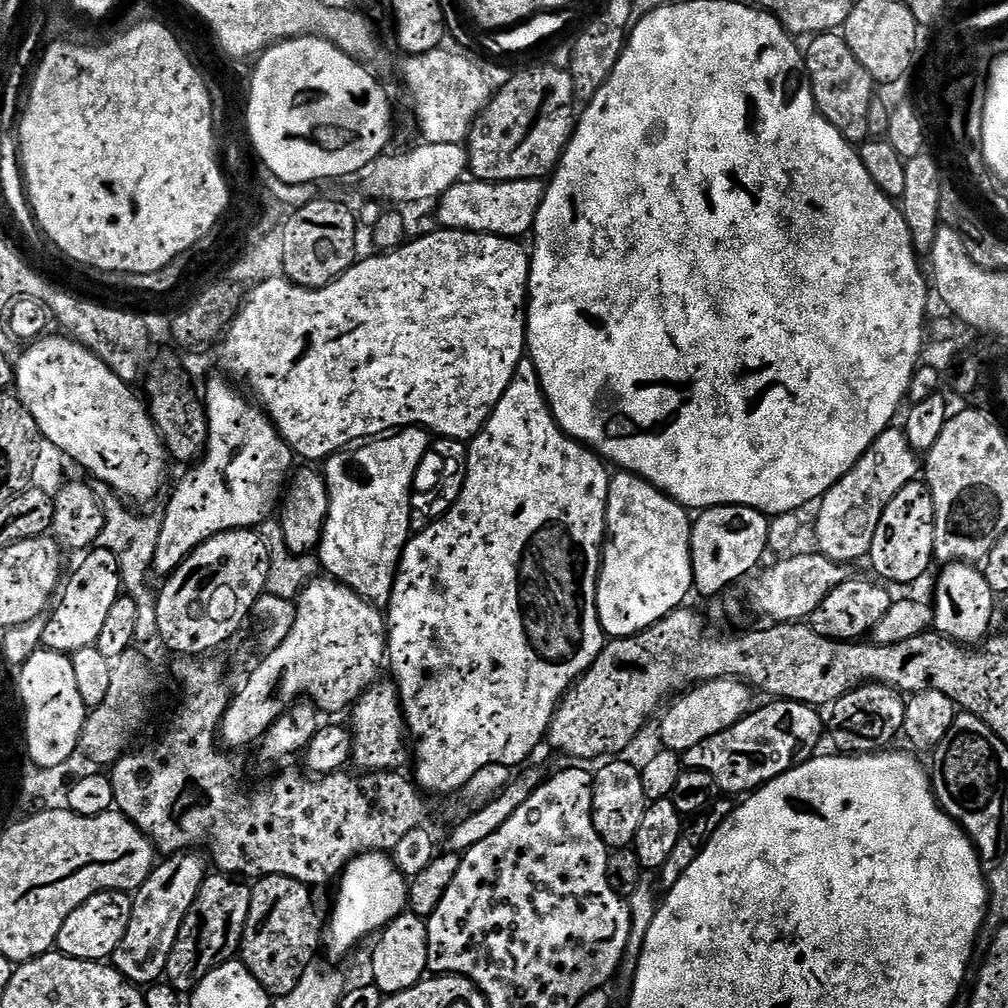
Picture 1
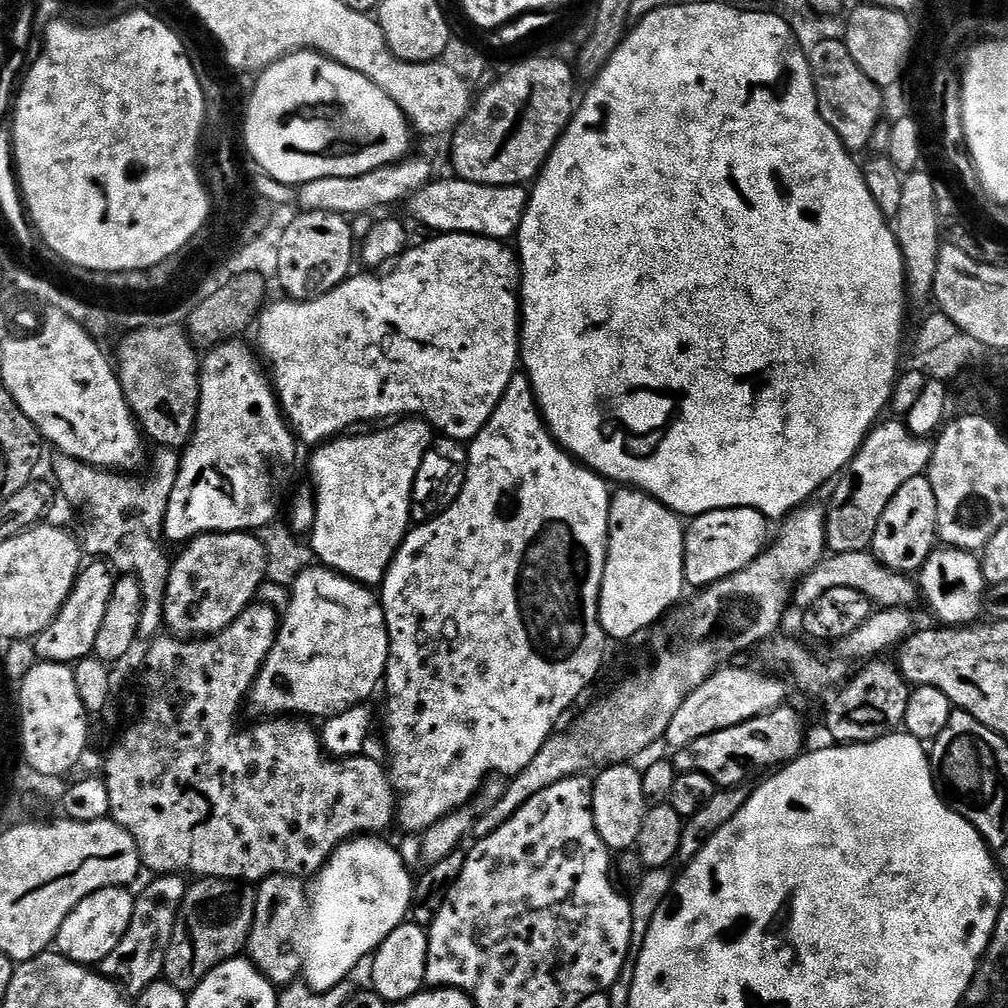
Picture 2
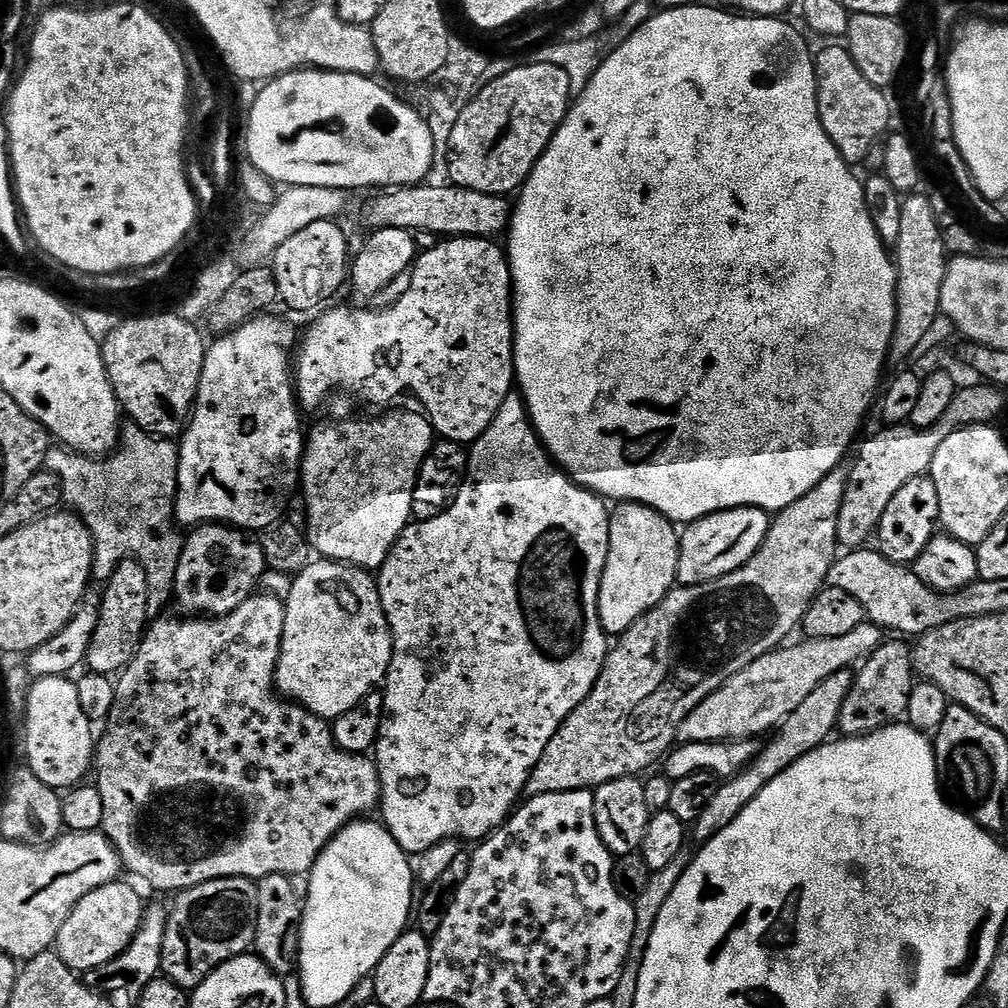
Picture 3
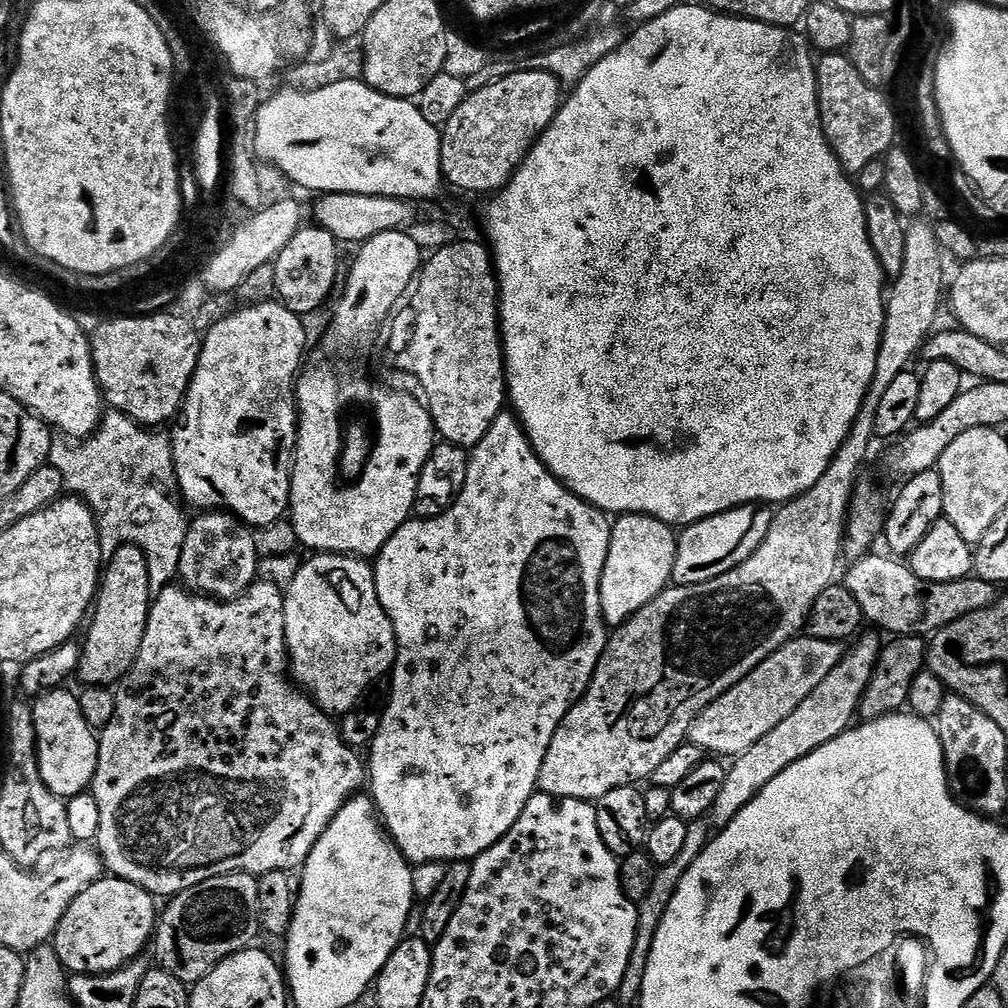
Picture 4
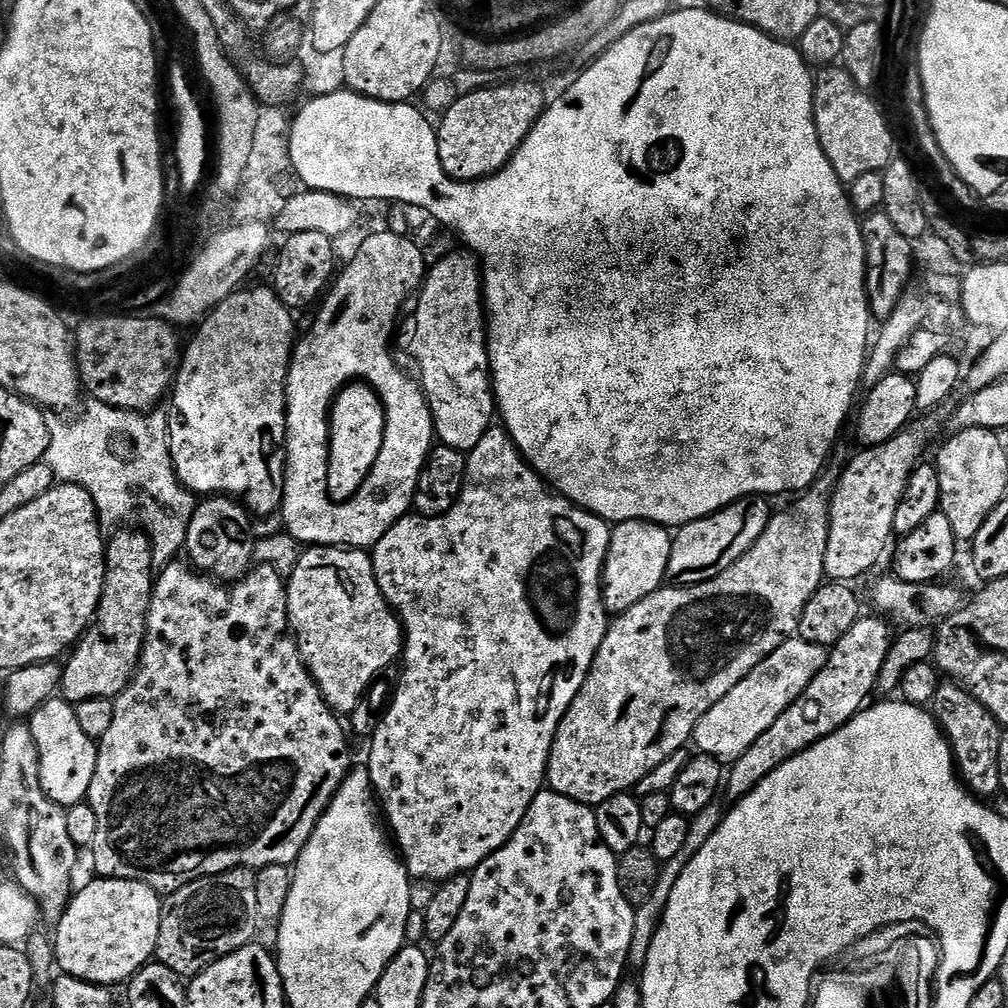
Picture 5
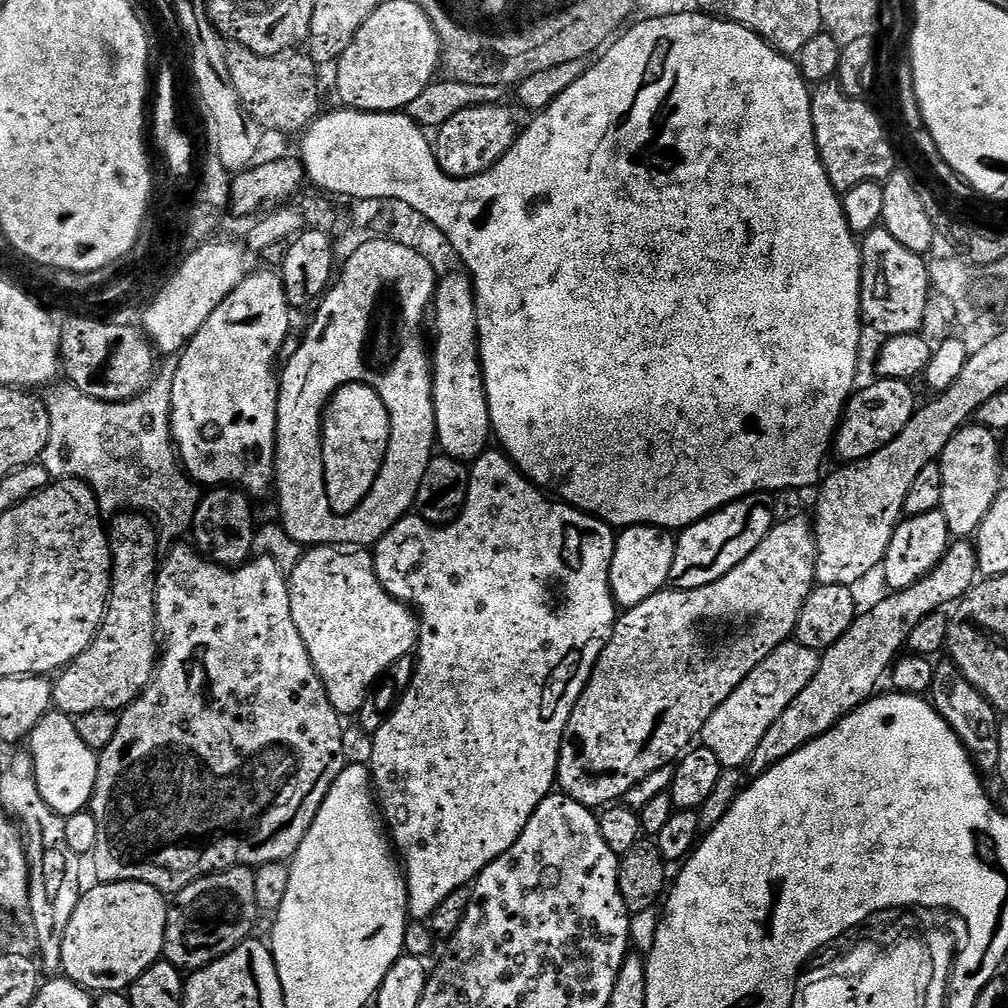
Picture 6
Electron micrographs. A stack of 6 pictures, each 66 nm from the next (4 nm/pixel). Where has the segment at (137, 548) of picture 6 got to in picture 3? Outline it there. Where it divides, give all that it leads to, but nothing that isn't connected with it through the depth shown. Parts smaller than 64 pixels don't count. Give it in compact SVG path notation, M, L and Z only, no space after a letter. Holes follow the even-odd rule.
M122 560L105 584L108 585L104 588L104 601L98 604L100 617L92 635L86 664L91 671L112 676L123 672L135 658L150 623L146 570L136 560Z

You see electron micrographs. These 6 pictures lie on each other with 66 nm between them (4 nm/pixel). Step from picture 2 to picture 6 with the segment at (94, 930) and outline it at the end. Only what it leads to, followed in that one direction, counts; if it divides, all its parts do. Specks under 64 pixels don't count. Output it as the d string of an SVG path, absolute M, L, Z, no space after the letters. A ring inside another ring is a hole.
M99 882L93 883L93 888L90 889L90 887L83 893L83 895L80 898L80 901L78 902L77 909L74 910L74 914L72 919L70 920L70 924L66 927L65 937L62 938L62 960L61 960L61 966L62 966L62 972L63 975L67 976L68 979L73 980L75 984L81 984L83 988L88 989L89 992L93 994L107 994L110 992L118 992L123 993L125 990L132 987L132 983L142 975L143 972L146 971L150 966L154 966L158 961L163 957L164 955L164 943L166 942L166 922L168 921L168 909L170 907L169 901L167 900L165 893L158 891L154 886L150 886L146 882L114 882L113 884L101 884Z

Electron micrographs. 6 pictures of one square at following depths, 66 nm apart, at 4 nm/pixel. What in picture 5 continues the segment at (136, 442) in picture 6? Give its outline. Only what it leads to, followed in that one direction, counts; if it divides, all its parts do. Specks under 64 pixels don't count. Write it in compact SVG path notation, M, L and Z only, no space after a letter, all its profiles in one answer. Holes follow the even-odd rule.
M95 402L89 403L88 413L85 416L80 416L77 420L64 420L68 418L49 419L48 429L52 437L50 438L50 446L48 447L48 455L46 462L54 470L57 481L66 484L77 484L82 486L90 494L90 498L94 498L94 506L96 513L100 515L101 521L113 524L113 529L120 530L139 530L148 537L148 541L152 544L152 558L157 565L165 566L173 563L177 559L176 556L185 551L188 542L188 531L190 530L190 522L192 515L196 513L196 505L198 503L197 497L190 491L185 484L180 483L179 476L176 475L176 467L172 461L172 446L170 437L168 435L168 425L170 423L169 417L164 417L160 410L153 410L147 412L127 412L121 408L115 408L109 404L98 404Z

